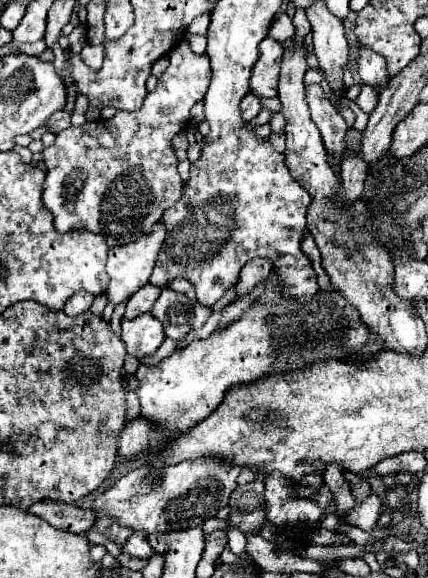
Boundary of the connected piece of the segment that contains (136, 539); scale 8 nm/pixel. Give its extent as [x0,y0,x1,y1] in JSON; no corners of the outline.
[124,532,152,560]

